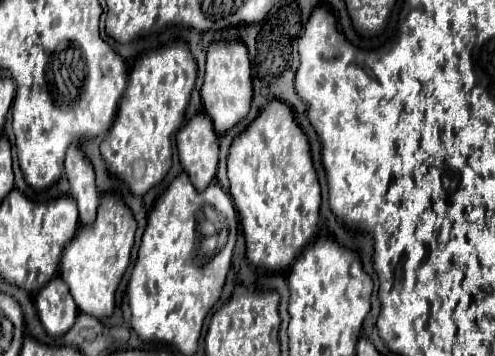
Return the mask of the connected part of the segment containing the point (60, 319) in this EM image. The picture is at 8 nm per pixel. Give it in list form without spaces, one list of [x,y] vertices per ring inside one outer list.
[[[55,277],[51,279],[35,297],[35,305],[39,311],[39,319],[45,327],[45,331],[53,337],[65,335],[79,313],[67,285],[63,279]]]

